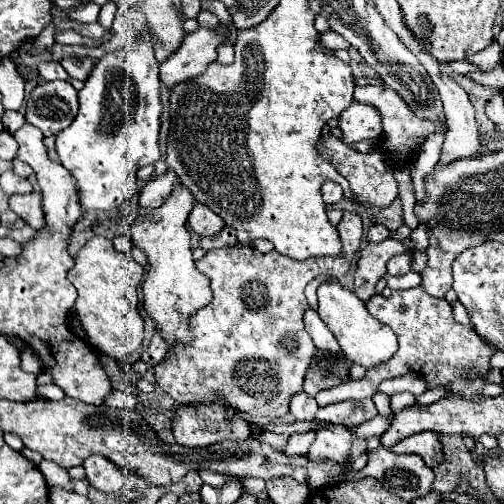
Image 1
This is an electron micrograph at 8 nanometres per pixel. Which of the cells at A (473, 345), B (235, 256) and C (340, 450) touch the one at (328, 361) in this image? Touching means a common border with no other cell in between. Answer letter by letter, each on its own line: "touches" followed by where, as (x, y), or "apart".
A: touches (331, 387)
B: touches (307, 370)
C: apart

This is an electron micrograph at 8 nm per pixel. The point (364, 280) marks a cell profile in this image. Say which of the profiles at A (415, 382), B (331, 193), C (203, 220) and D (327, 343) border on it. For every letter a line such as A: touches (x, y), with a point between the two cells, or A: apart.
A: apart
B: apart
C: apart
D: apart

